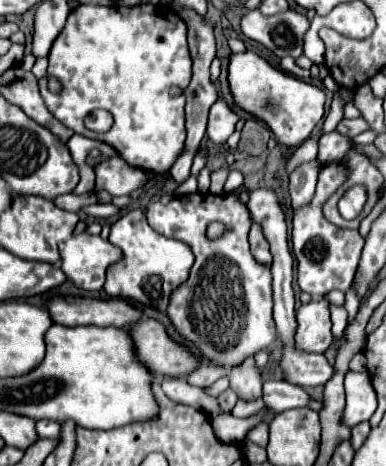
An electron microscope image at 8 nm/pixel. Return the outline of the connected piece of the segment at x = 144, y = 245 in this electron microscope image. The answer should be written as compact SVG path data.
M130 209L116 223L112 223L108 241L122 251L122 259L112 263L106 269L106 285L104 291L110 297L122 297L138 301L146 307L154 307L158 311L166 311L170 293L188 279L188 271L194 263L194 255L188 245L168 239L156 231L152 231L146 223L146 217L140 209Z

